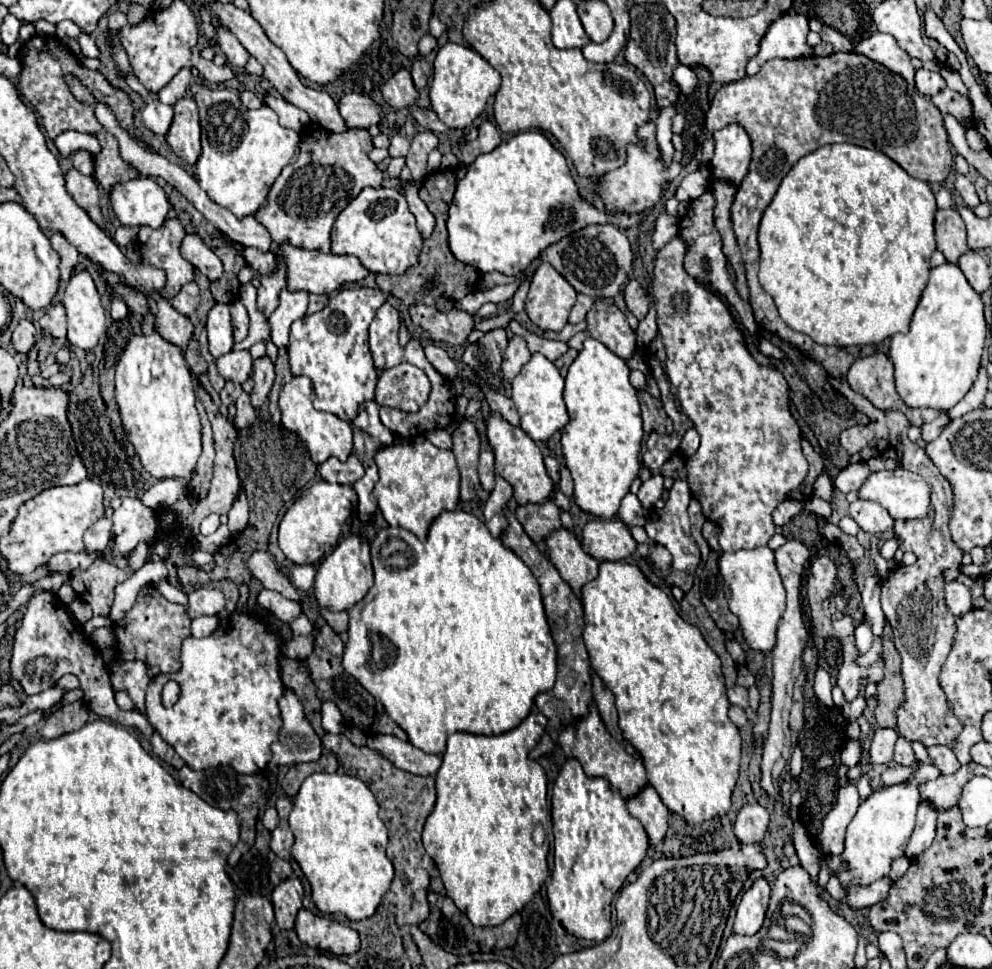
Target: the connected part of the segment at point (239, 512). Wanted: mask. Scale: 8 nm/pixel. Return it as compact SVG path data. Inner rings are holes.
M241 492L239 500L233 504L233 508L231 508L231 512L229 512L229 522L227 522L227 526L229 526L231 534L235 536L235 534L241 534L241 532L247 528L247 524L249 524L249 508L247 508L245 492Z

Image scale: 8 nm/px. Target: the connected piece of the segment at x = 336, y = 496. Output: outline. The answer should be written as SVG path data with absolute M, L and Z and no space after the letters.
M351 454L339 472L341 484L331 484L331 482L321 480L313 484L307 490L307 494L297 498L295 504L285 512L279 524L279 548L291 562L317 564L321 558L325 558L335 548L335 544L343 536L343 528L347 524L347 518L351 516L351 508L357 506L357 494L353 486L345 486L345 484L357 482L363 476L363 472L365 472L363 464L359 462L355 454Z

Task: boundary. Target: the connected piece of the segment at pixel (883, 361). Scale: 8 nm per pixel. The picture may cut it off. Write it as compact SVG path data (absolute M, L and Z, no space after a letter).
M873 354L869 358L859 358L851 366L847 374L849 386L871 400L873 390L873 406L893 408L895 380L893 380L893 364L885 354Z

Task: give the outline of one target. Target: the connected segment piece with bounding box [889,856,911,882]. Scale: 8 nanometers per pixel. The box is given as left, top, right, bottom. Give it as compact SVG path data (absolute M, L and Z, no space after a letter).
M903 856L903 858L899 858L899 860L895 860L895 864L891 866L891 872L889 872L889 878L895 882L895 880L899 880L907 870L909 870L909 866L911 866L911 862Z

